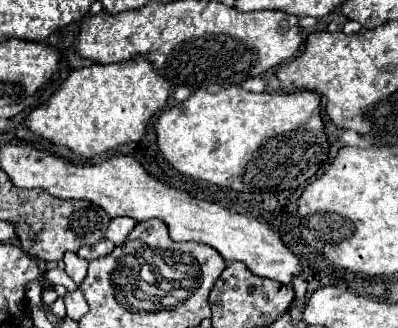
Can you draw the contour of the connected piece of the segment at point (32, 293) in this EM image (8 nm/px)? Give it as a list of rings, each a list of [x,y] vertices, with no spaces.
[[[29,283],[27,285],[27,301],[29,301],[29,305],[35,305],[35,307],[45,307],[45,303],[41,301],[41,285],[39,283]]]

